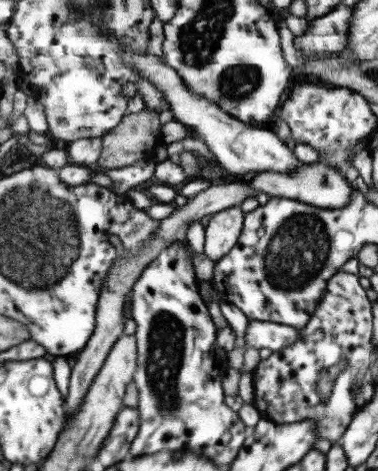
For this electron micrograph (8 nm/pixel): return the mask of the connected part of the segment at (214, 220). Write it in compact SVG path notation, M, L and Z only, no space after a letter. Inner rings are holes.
M239 205L209 215L203 220L203 253L210 260L218 260L234 247L242 228L244 213Z

